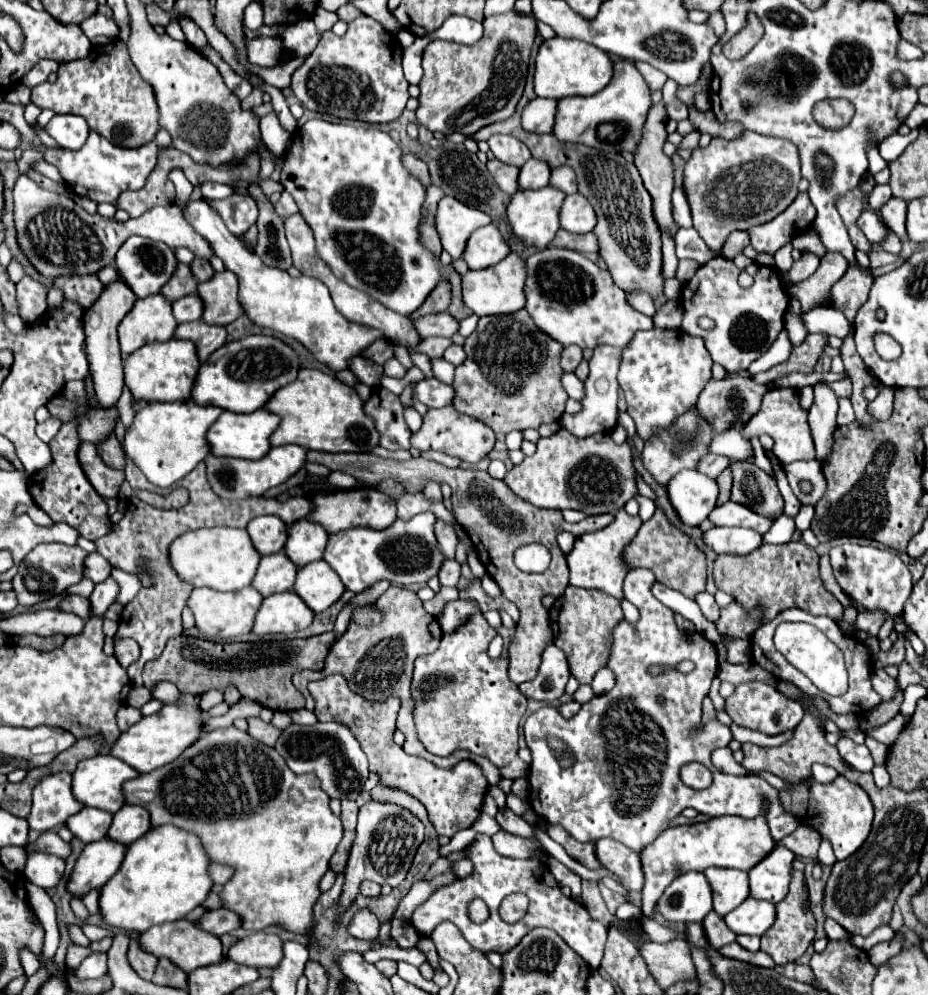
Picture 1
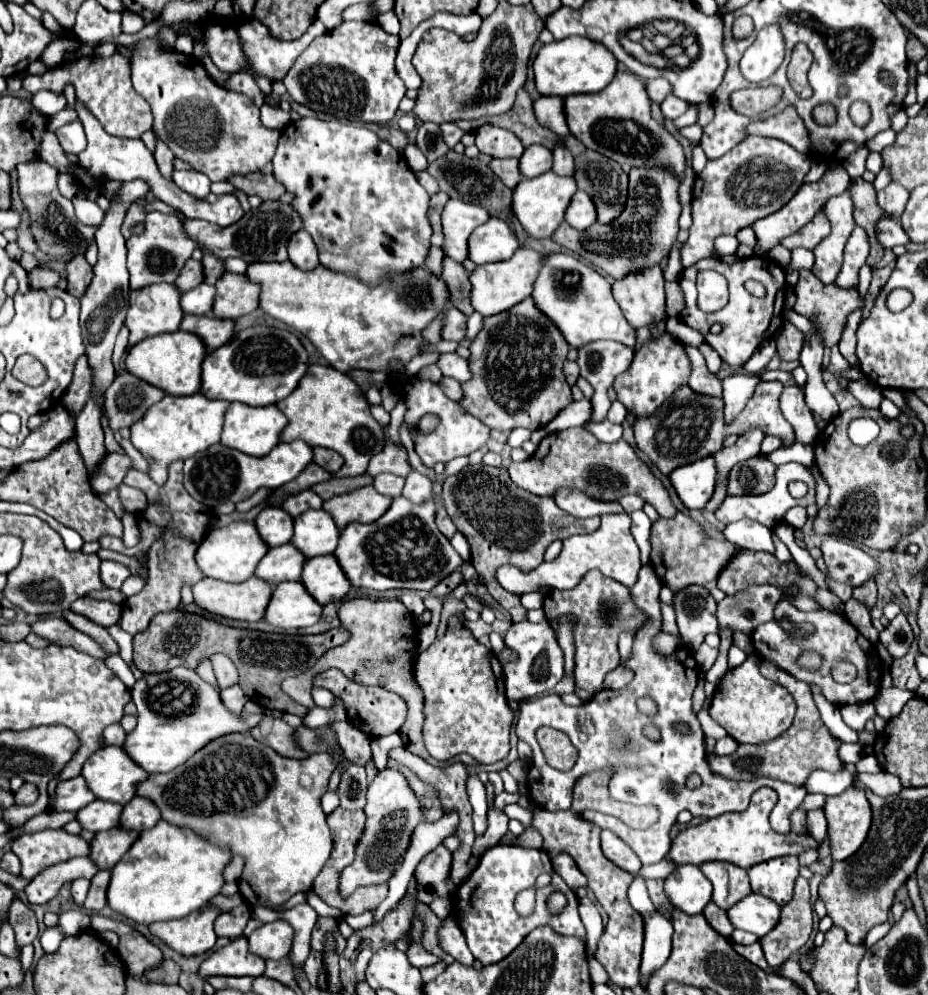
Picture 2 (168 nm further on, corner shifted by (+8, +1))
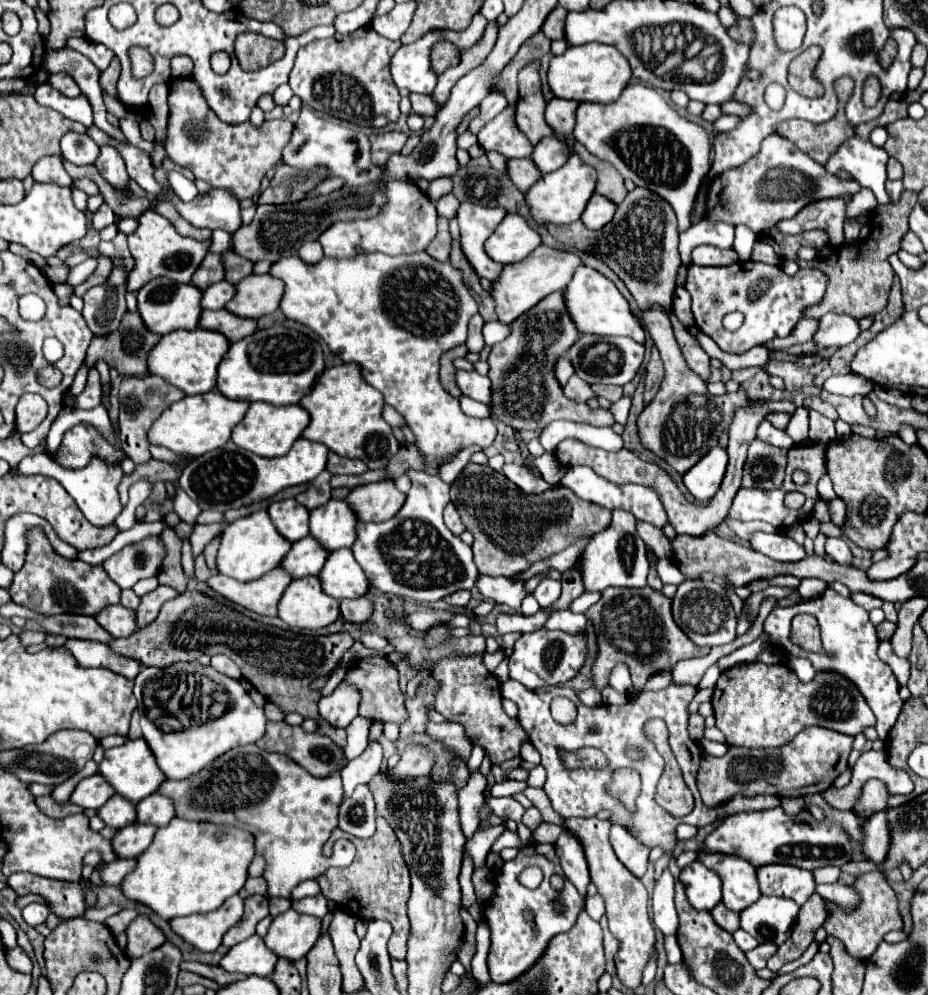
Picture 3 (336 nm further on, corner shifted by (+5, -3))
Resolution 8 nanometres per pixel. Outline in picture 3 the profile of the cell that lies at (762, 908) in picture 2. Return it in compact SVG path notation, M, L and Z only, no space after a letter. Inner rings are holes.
M759 897L753 905L739 913L741 929L753 935L759 943L781 945L797 919L799 905L791 899Z

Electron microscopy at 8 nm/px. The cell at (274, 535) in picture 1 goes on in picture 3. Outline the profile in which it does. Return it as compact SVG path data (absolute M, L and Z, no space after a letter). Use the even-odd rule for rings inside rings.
M295 499L275 501L269 505L269 517L275 529L291 543L309 535L309 511Z

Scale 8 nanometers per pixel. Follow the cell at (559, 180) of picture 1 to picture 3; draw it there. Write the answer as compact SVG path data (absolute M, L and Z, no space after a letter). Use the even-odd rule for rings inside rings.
M553 97L545 109L545 121L551 125L555 137L567 145L567 135L573 133L575 127L575 109L577 101Z

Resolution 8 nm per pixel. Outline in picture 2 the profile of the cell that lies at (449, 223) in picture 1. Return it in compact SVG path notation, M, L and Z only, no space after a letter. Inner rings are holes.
M450 199L442 213L444 253L458 263L468 259L468 237L472 229L486 223L488 219L490 213L484 207L464 203L460 199Z

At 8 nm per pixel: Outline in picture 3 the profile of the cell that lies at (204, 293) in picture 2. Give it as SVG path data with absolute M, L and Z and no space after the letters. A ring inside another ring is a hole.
M219 281L203 291L201 309L223 309L225 303L235 295L235 287L227 281Z

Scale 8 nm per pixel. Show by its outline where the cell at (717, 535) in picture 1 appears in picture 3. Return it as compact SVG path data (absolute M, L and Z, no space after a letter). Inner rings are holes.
M755 531L755 533L751 533L749 545L755 551L759 551L759 553L775 559L775 561L801 561L805 557L803 547L781 533L769 535L769 533Z

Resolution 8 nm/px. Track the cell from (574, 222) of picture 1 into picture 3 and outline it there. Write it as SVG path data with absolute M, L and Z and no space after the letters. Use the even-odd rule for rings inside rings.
M593 195L587 203L587 209L583 211L581 221L587 225L587 229L603 229L611 221L615 209L617 207L607 197Z

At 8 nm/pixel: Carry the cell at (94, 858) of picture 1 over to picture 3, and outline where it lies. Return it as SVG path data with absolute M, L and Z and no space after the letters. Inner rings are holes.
M133 823L127 825L123 829L119 829L113 837L113 851L119 859L133 859L139 853L143 853L155 835L157 827L153 825L141 825L141 823Z

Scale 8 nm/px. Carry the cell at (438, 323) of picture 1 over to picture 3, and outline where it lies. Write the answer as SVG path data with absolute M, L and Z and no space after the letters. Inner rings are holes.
M473 315L471 321L469 321L469 335L467 335L465 345L467 345L467 349L473 351L473 353L479 353L479 351L485 347L485 343L483 343L483 335L481 335L481 327L483 327L483 323L485 323L485 321L481 319L481 315Z

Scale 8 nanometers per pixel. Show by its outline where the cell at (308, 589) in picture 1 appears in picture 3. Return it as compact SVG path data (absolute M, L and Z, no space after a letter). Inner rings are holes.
M339 549L335 553L329 553L319 573L319 581L323 593L329 593L329 597L335 597L337 601L363 597L369 589L367 577L355 563L351 549Z

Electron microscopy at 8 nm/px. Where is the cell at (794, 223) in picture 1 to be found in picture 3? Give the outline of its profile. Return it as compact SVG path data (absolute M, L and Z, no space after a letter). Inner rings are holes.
M839 197L821 199L801 209L795 217L779 221L775 225L785 235L797 235L809 229L825 229L829 233L829 243L839 247L843 243L843 223L845 223L845 201Z

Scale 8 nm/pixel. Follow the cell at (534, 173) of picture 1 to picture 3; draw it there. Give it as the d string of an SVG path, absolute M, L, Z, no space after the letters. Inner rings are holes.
M547 137L547 139L539 141L533 149L533 155L531 155L533 163L537 165L537 169L541 173L557 171L559 167L565 165L567 157L569 157L569 149L561 141L557 141L555 137Z

